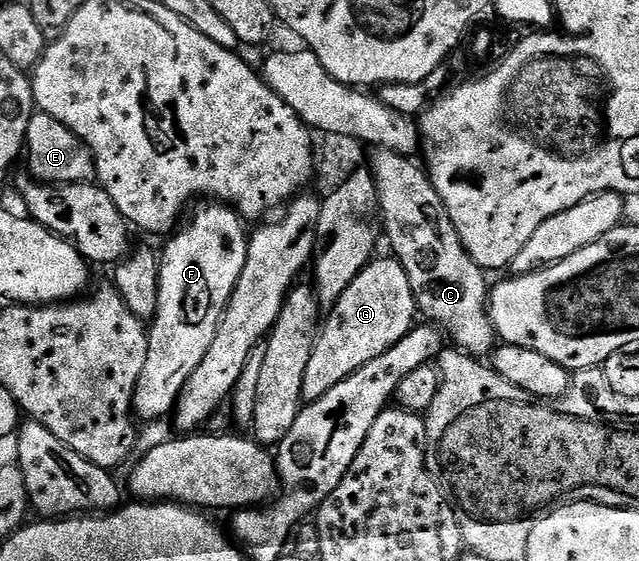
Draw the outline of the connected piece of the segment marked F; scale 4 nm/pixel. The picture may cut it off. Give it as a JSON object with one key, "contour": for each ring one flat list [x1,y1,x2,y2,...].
{"contour":[[225,204,203,206,206,207,186,227,183,225,160,253,158,311,152,319,154,327,151,325,148,330,150,346,146,350,146,363,138,386,134,389,132,407,133,413,146,422,154,422,165,414,167,417,173,411,184,384,190,379,192,372,196,372,208,348,212,346,212,340,218,335,218,323,226,313,226,306,236,288,240,272,244,272,244,260,248,256,248,230,242,227,245,226,243,219,239,218,237,210]]}

